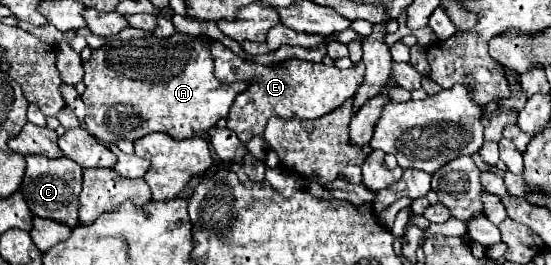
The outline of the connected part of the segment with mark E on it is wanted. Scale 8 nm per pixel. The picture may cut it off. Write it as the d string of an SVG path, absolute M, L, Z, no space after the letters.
M211 42L211 54L215 60L215 76L221 82L231 84L237 80L251 78L251 86L235 98L235 104L231 106L227 118L227 128L231 128L241 142L249 142L253 136L263 136L265 124L271 116L279 116L285 120L291 116L297 116L301 120L315 120L333 112L357 92L365 74L363 62L353 64L349 70L339 70L335 66L315 62L303 62L297 58L283 62L279 66L257 66L241 60L221 42Z

